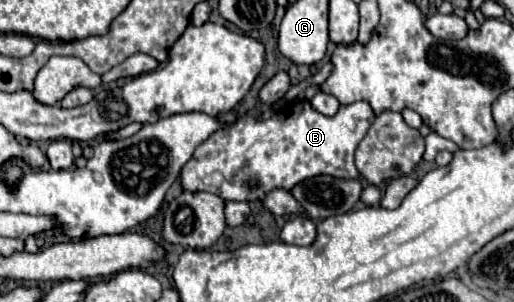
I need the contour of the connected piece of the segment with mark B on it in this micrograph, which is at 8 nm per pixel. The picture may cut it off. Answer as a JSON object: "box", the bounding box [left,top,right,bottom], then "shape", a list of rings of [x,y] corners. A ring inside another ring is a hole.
{"box":[180,100,374,202],"shape":[[[308,100],[296,102],[286,116],[272,116],[258,120],[244,116],[234,126],[214,132],[202,142],[190,162],[180,170],[180,186],[188,192],[212,192],[222,200],[234,202],[256,202],[264,200],[276,188],[292,190],[302,180],[330,174],[336,178],[358,178],[354,166],[354,152],[360,140],[366,136],[374,120],[372,108],[364,102],[340,106],[336,116],[318,114]]]}

